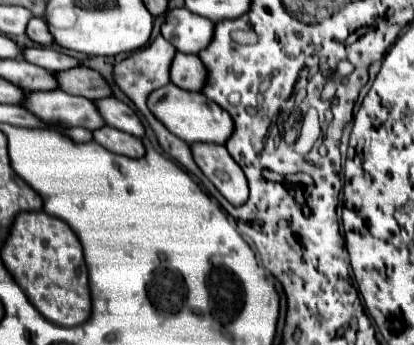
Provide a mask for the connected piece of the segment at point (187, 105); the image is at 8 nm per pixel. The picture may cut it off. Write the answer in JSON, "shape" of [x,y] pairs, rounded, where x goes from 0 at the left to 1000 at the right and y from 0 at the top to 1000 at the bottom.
{"shape":[[[413,238],[394,255],[370,261],[355,284],[355,307],[374,330],[374,342],[384,342],[384,354],[394,354],[403,377],[413,377],[413,388],[423,388],[428,400],[437,400],[452,417],[466,417],[466,412],[543,417],[543,406],[563,383],[563,348],[539,313],[529,313],[519,296],[495,284],[490,272],[437,261]]]}

